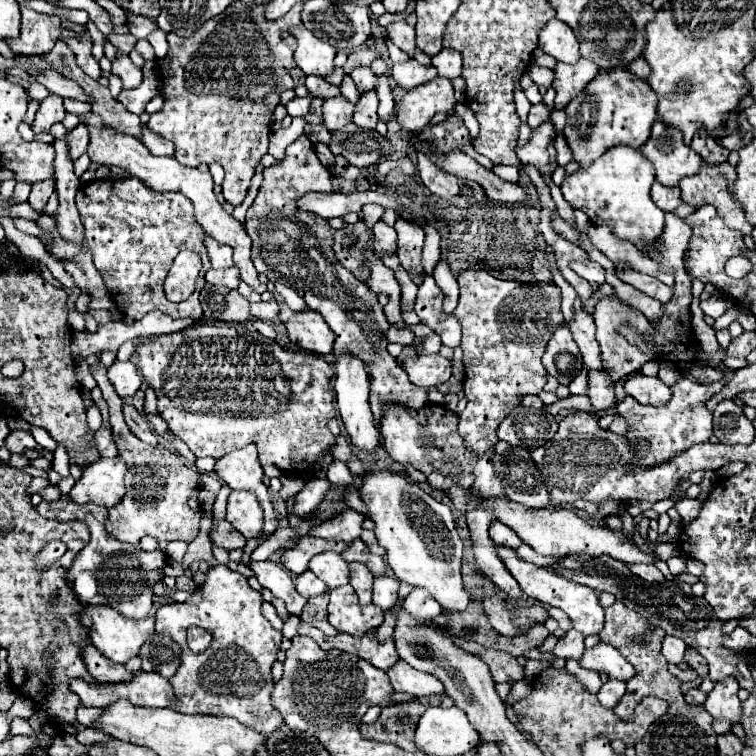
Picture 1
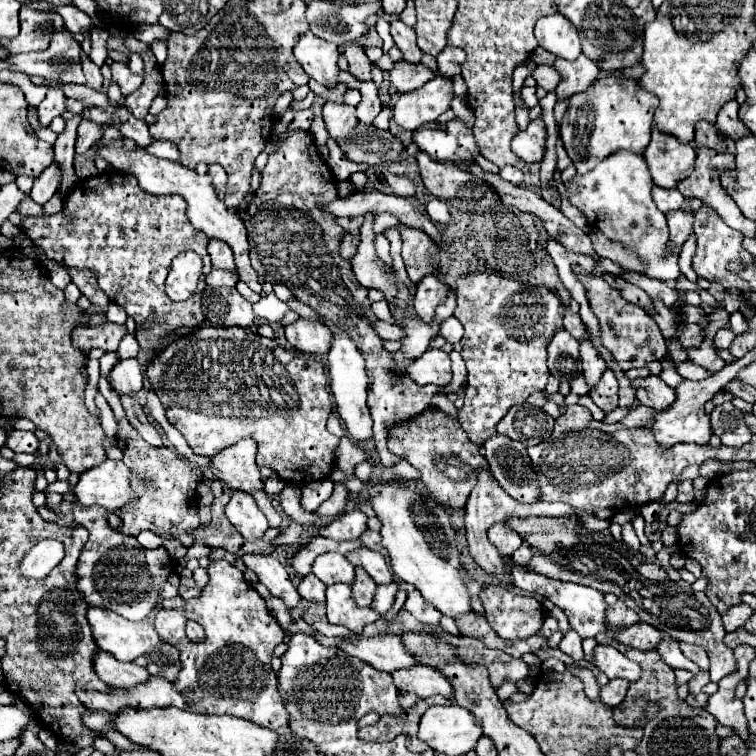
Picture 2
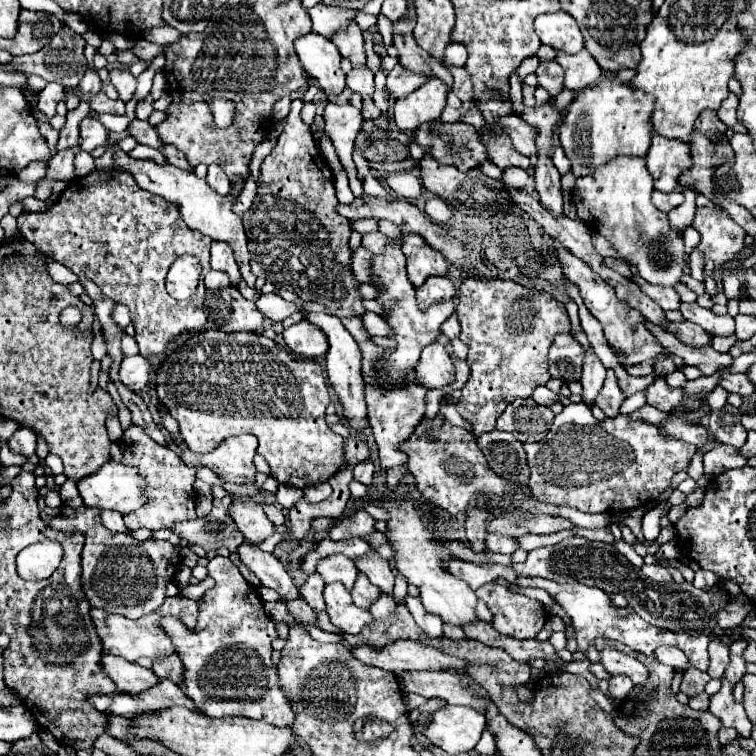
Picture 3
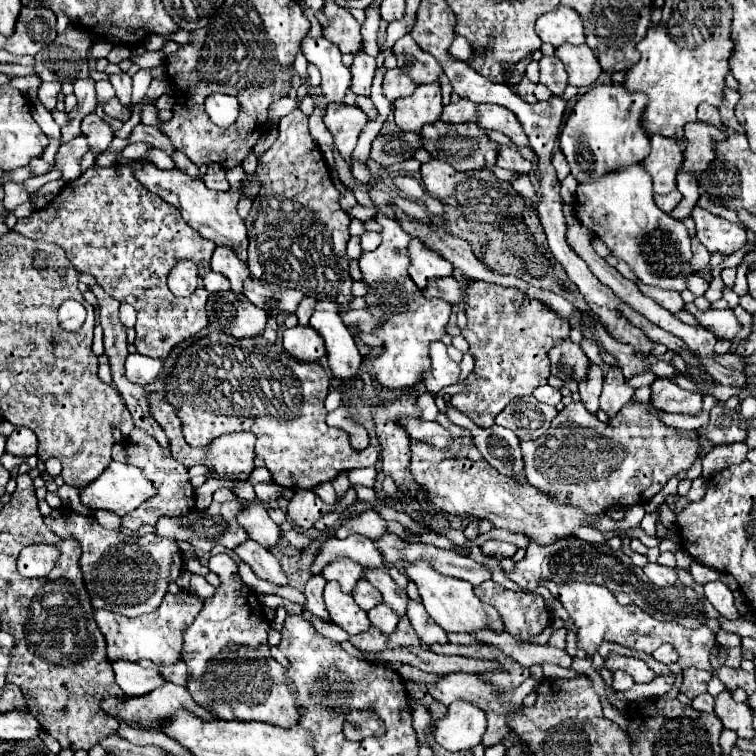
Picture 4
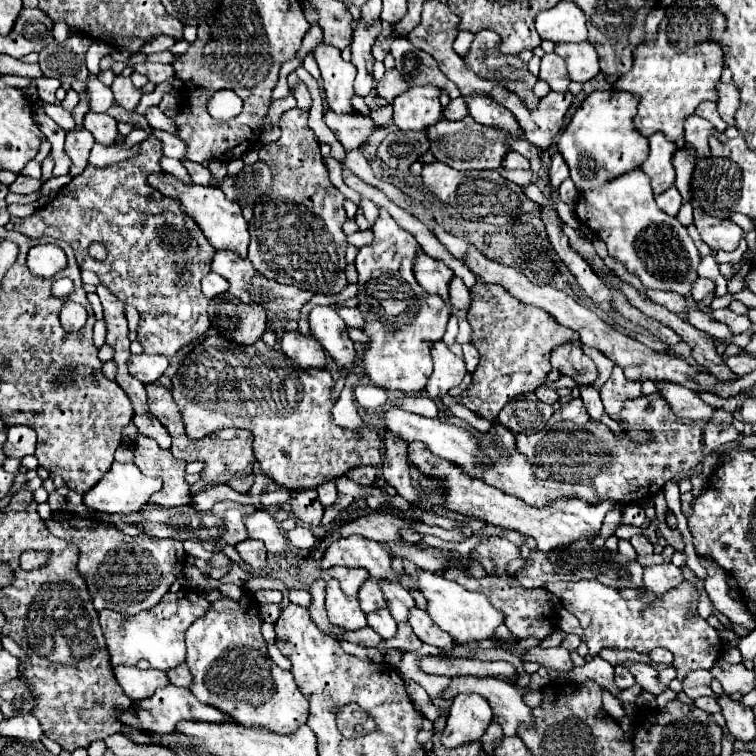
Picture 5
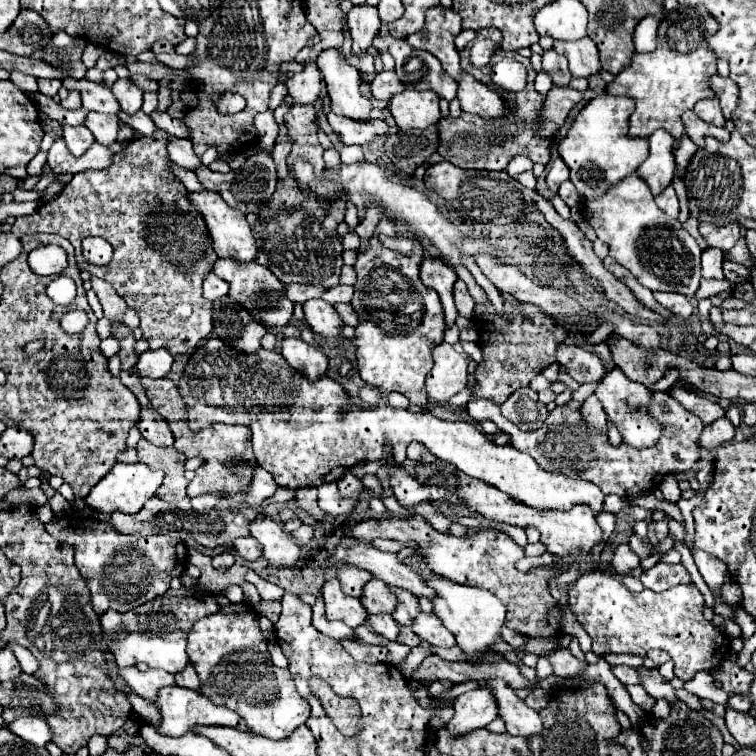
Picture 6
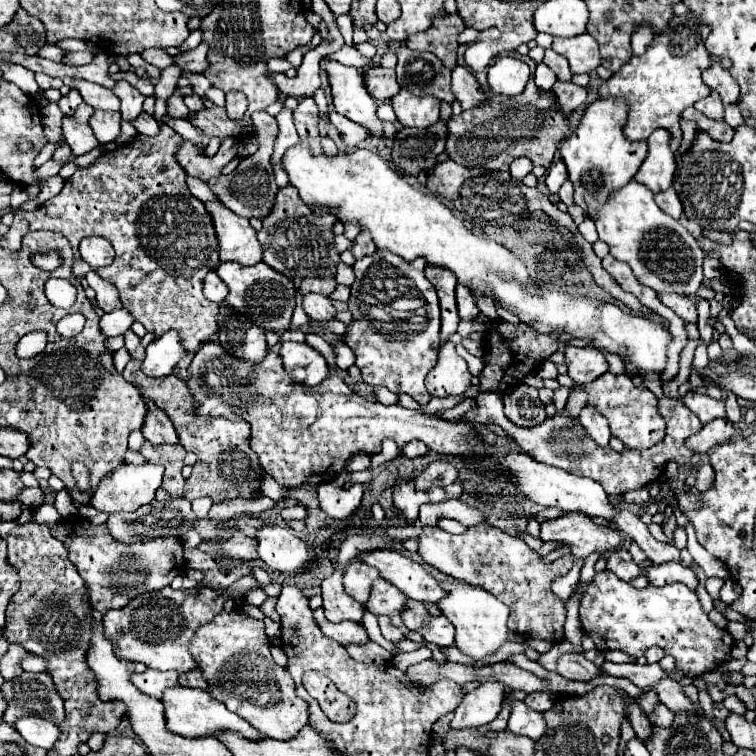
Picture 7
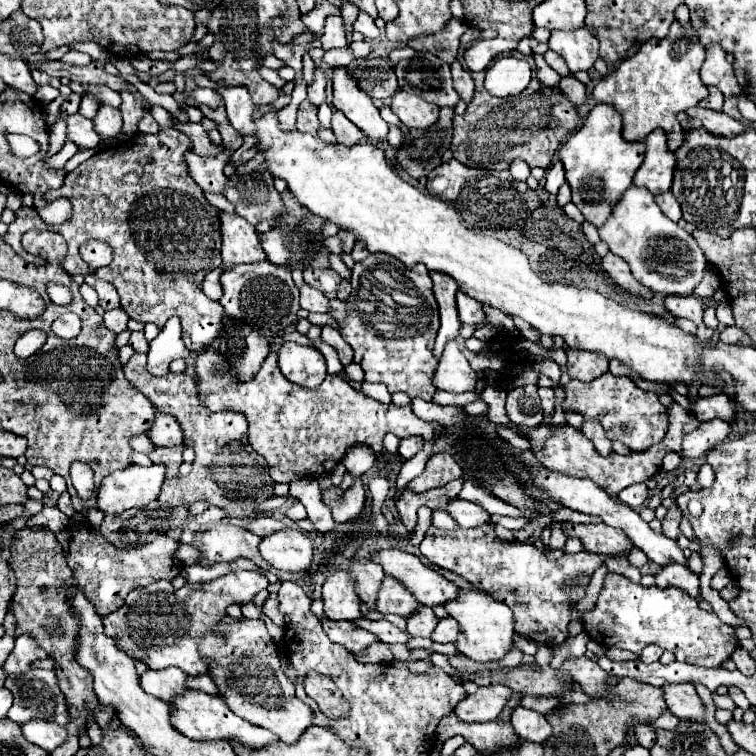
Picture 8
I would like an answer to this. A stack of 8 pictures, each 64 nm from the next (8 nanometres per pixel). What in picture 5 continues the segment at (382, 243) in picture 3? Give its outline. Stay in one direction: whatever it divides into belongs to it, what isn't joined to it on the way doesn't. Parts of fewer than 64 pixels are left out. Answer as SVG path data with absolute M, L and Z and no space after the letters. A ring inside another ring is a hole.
M356 232L356 234L350 234L348 236L348 244L354 244L356 248L362 248L362 246L368 246L372 244L372 232Z

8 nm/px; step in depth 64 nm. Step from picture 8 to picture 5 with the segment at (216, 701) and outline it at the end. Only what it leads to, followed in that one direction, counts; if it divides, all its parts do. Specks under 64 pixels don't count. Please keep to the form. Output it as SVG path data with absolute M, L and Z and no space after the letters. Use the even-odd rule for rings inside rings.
M168 684L164 688L158 688L148 700L138 700L132 704L132 708L128 708L128 712L124 712L124 716L120 716L120 722L142 730L142 732L152 732L152 734L170 734L176 730L176 724L180 720L198 720L198 722L228 722L232 720L230 716L226 716L224 712L216 710L214 706L206 706L202 702L198 702L192 692L188 688L176 688L174 684Z

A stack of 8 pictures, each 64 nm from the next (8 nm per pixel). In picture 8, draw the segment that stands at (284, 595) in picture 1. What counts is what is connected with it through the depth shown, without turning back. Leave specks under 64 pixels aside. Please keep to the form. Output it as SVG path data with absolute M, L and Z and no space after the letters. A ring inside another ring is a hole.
M218 524L212 530L196 534L200 540L200 564L212 566L216 562L234 562L238 558L248 558L254 564L258 564L264 572L270 570L270 566L262 560L258 552L260 536L232 524Z

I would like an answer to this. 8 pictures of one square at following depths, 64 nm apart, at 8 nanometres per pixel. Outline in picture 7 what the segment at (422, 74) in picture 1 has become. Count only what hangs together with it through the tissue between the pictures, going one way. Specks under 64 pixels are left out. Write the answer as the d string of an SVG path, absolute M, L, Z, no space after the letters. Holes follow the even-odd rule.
M382 66L374 68L374 70L378 70L380 76L368 76L366 78L366 90L376 102L386 102L394 94L398 94L398 90L400 90L400 86L396 82L396 72L382 68Z

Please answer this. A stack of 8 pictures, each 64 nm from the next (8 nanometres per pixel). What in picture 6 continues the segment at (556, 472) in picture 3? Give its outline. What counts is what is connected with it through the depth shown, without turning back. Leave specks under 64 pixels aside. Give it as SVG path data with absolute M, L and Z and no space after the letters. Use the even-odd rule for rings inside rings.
M666 392L652 394L648 412L652 412L652 418L664 428L658 440L658 448L652 446L638 450L624 442L620 446L612 446L606 434L600 436L600 432L592 432L592 428L584 424L584 418L580 416L580 402L576 400L570 400L564 406L556 406L546 422L532 432L518 430L516 424L508 422L500 414L500 406L490 400L468 402L468 416L472 420L492 420L502 432L510 434L512 446L520 452L530 454L540 464L540 468L548 468L548 472L564 472L566 476L580 476L582 480L594 482L606 496L616 494L620 498L632 498L654 490L654 486L660 484L664 476L688 472L702 456L698 438L704 424L694 414L680 408L680 404L676 404Z

